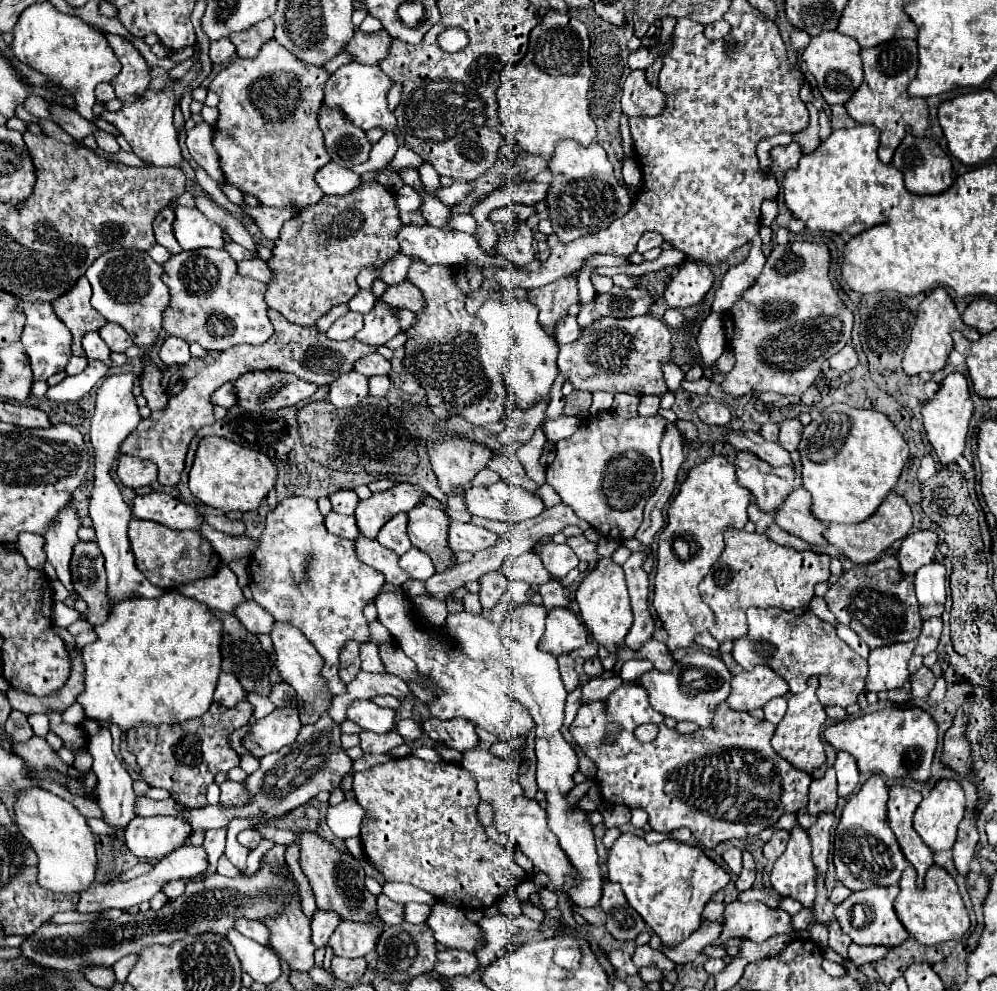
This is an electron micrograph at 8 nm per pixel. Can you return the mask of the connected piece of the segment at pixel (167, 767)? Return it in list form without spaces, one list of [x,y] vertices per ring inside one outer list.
[[[241,701],[233,709],[211,703],[211,709],[197,719],[189,719],[183,725],[159,725],[157,727],[139,727],[127,731],[127,749],[135,755],[139,775],[151,787],[159,787],[171,793],[175,801],[181,801],[187,807],[205,807],[207,787],[213,783],[219,771],[229,771],[239,765],[239,755],[229,747],[229,735],[247,725],[253,713],[251,703]]]

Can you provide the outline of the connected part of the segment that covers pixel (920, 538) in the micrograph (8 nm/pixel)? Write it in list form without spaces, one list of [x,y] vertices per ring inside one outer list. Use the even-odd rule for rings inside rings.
[[[915,531],[907,535],[897,551],[897,559],[901,563],[901,569],[907,575],[913,575],[919,567],[933,561],[937,549],[937,533],[933,531]]]

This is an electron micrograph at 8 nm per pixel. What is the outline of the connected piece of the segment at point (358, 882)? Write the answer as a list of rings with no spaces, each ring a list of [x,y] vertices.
[[[303,833],[299,837],[299,847],[301,847],[301,859],[299,859],[301,869],[313,887],[317,909],[335,911],[341,917],[341,921],[349,919],[349,921],[369,923],[371,917],[377,915],[377,907],[375,907],[377,897],[365,889],[365,873],[359,861],[355,861],[349,853],[343,855],[331,843],[323,841],[317,833]]]

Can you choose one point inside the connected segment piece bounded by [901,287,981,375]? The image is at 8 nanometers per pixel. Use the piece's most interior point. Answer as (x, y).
(930, 343)

